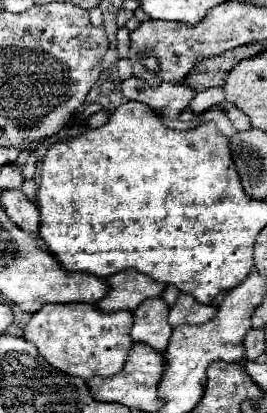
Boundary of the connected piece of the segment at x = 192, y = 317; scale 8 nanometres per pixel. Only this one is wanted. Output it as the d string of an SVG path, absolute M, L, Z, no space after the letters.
M179 294L177 302L173 304L169 312L169 324L173 328L181 324L205 324L205 320L213 318L215 308L213 306L201 306L191 294Z

